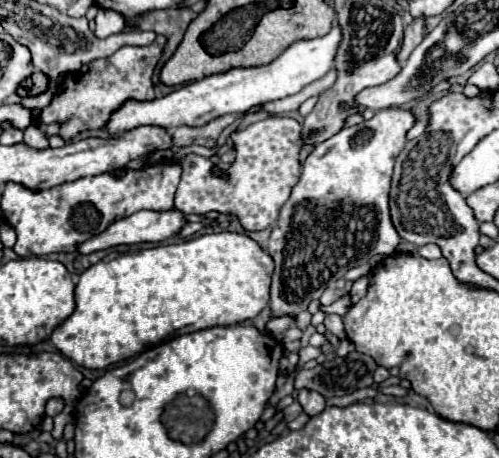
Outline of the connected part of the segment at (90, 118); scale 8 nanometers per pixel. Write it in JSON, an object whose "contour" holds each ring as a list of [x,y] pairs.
{"contour":[[[157,35],[157,39],[147,47],[121,47],[115,55],[97,59],[85,65],[79,73],[69,73],[61,83],[61,91],[45,109],[41,109],[41,127],[59,123],[59,137],[69,143],[83,131],[103,129],[109,115],[127,99],[155,99],[153,73],[163,55],[165,41],[163,35]]]}

